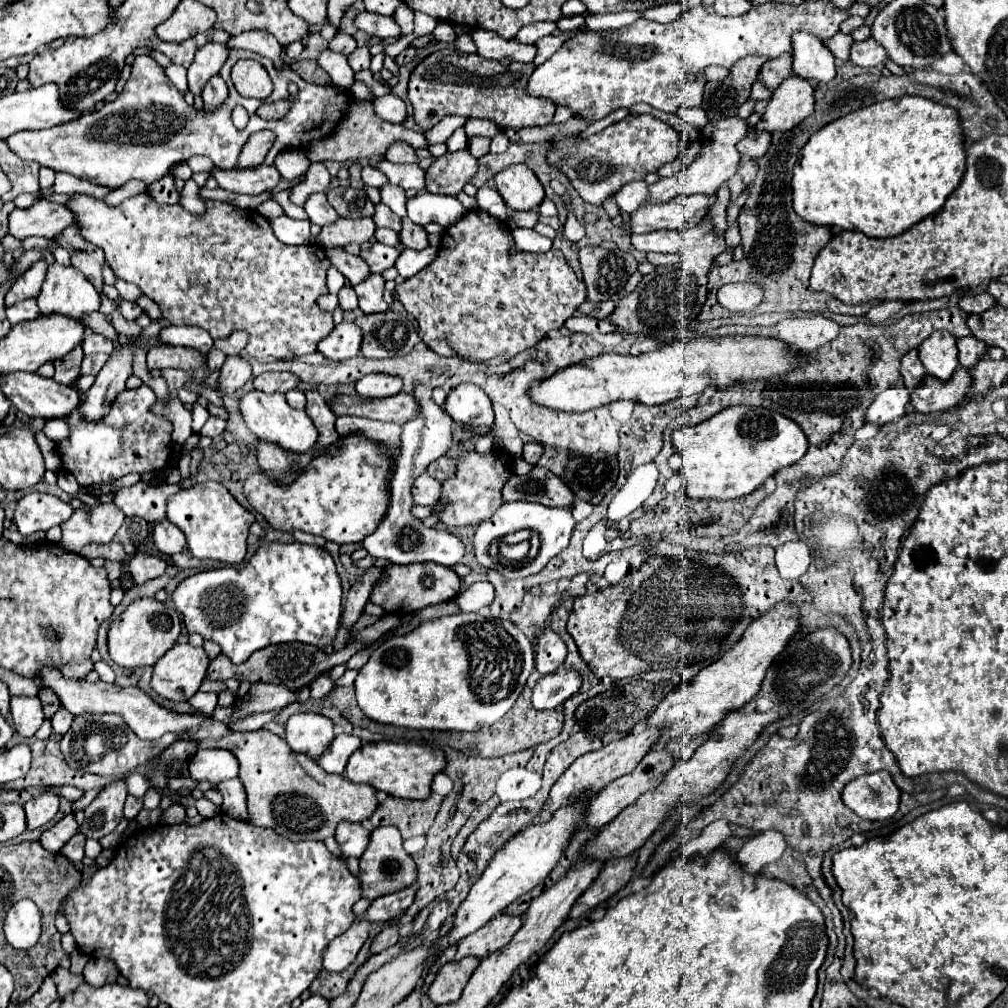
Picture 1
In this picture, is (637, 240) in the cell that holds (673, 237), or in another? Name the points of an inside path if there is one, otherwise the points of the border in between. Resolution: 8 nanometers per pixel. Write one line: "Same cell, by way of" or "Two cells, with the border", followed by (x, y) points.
Same cell, by way of (656, 243)

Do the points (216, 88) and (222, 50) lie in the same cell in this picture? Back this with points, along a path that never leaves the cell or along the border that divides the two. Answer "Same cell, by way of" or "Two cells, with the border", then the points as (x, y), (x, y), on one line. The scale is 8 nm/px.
Two cells, with the border (201, 95), (202, 89), (207, 84), (207, 82), (214, 75), (219, 74)

